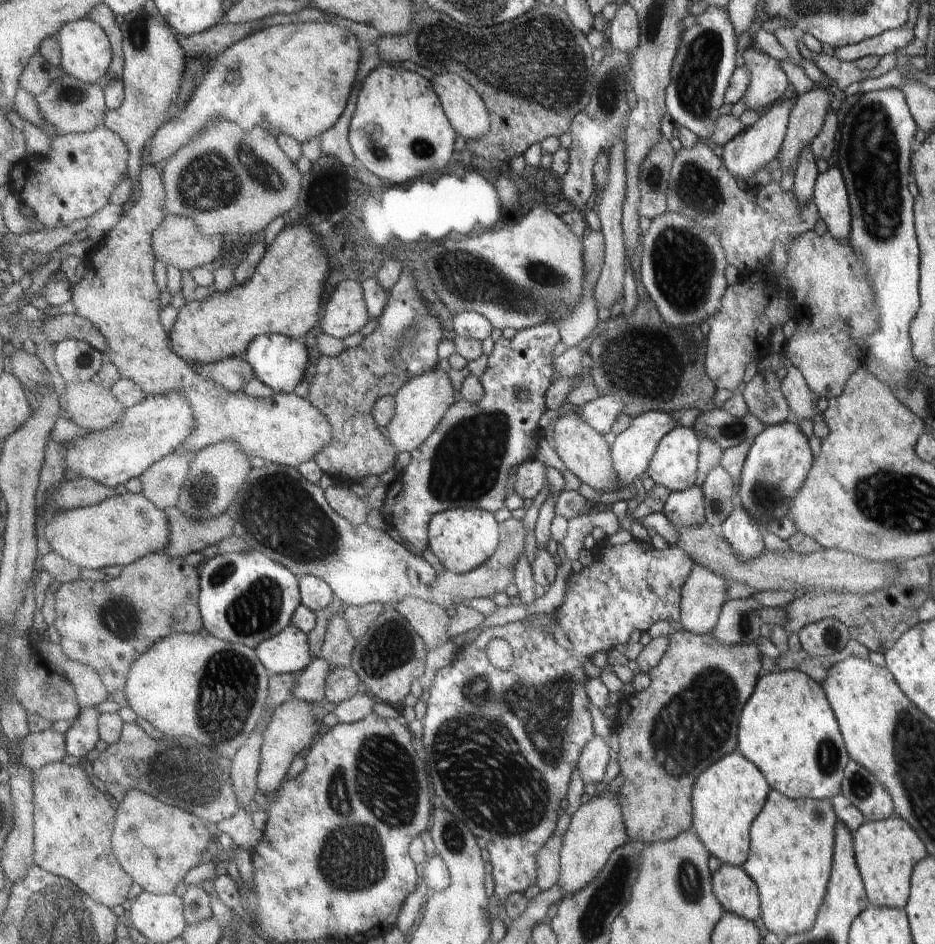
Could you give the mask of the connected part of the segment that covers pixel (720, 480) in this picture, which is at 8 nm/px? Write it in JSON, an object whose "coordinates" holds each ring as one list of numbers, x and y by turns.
{"coordinates":[[721,465,708,472,704,486,705,518,708,526,718,530,721,524,732,514,732,494,734,494,734,480,729,472]]}

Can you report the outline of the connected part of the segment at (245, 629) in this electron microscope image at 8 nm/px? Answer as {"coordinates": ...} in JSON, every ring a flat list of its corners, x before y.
{"coordinates":[[258,551,219,554,205,560,198,568,201,571,201,610,208,631,218,638,253,649,292,625,302,603,320,612,336,598,336,592,323,578,306,575,299,579,290,568]]}

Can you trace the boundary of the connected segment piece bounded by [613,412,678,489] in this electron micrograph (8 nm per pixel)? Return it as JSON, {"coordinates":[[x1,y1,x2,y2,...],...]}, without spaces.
{"coordinates":[[648,412,633,418,631,425,617,436,613,444,614,466,617,466,618,476,622,489,632,486,636,478,648,476,652,460,662,444,662,439,666,438,678,426,676,418,668,412]]}

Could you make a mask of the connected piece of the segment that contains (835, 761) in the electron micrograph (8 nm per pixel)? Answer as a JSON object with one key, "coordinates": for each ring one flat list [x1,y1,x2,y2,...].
{"coordinates":[[776,671,758,678,753,697,741,714,738,742,738,752,758,767,770,788,790,800,829,800,841,793,844,768,850,762,850,756,824,689,814,679,802,674,802,671]]}

